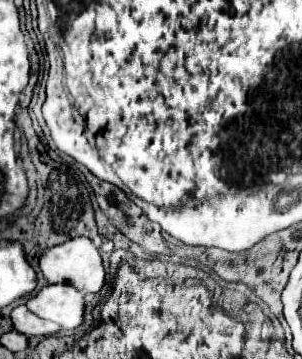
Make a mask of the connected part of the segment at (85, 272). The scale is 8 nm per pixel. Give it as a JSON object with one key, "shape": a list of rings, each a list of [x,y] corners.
{"shape":[[[72,238],[46,250],[40,258],[40,270],[48,284],[68,282],[86,292],[98,292],[106,280],[100,250],[90,238]]]}

